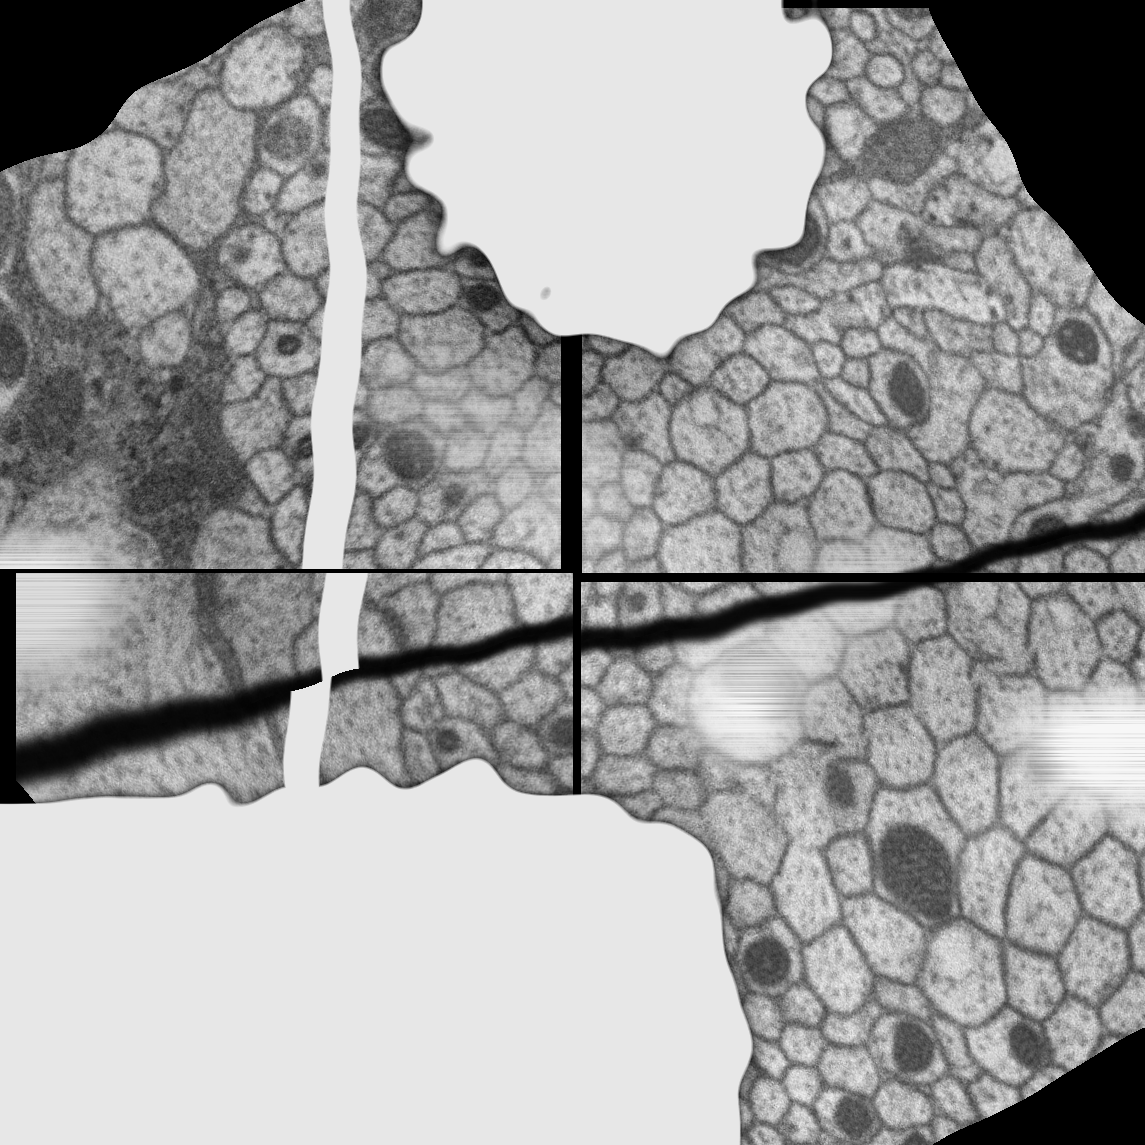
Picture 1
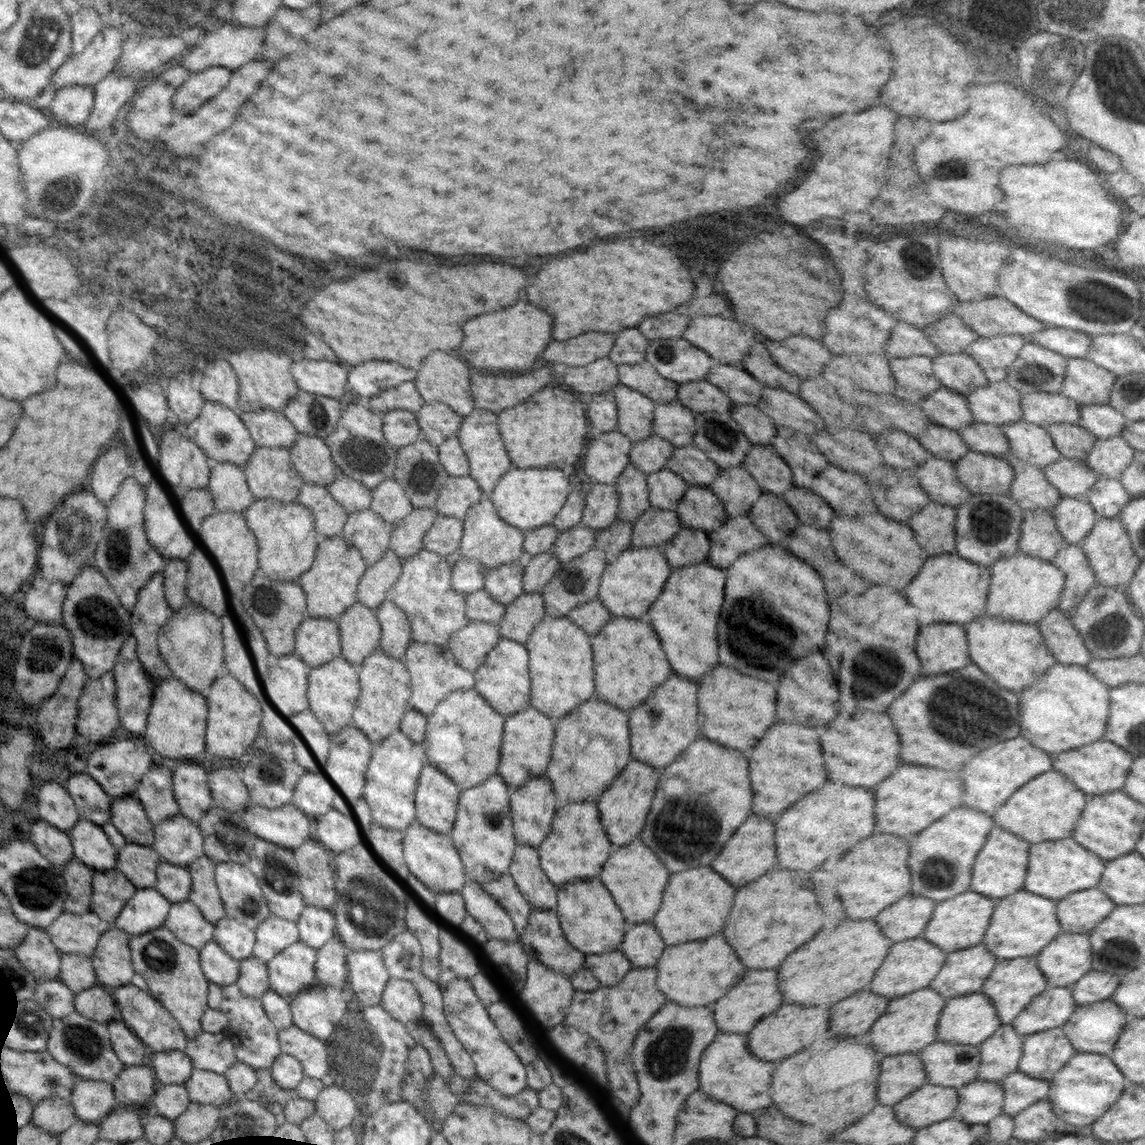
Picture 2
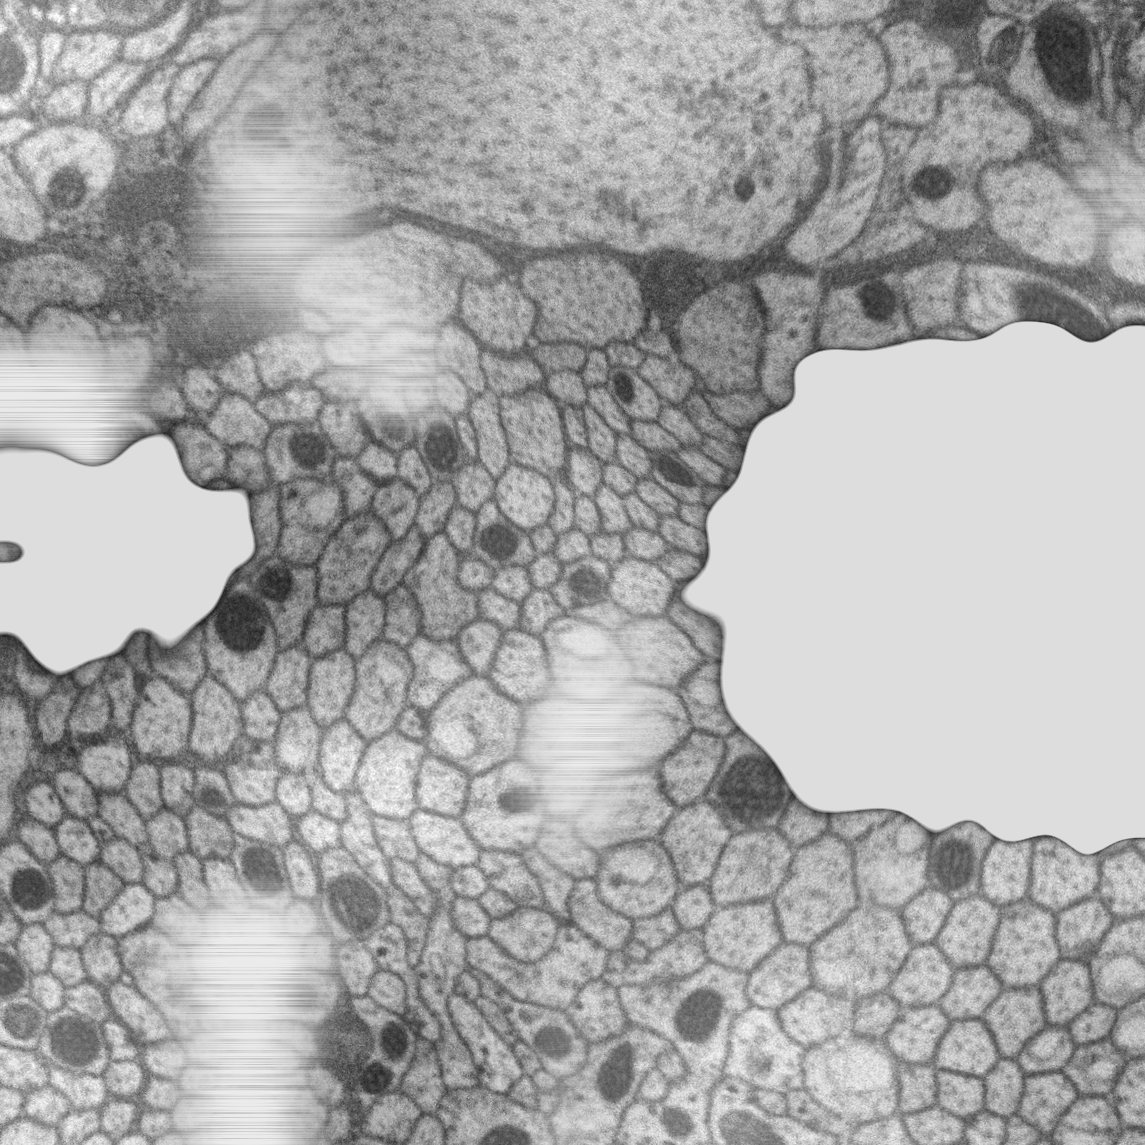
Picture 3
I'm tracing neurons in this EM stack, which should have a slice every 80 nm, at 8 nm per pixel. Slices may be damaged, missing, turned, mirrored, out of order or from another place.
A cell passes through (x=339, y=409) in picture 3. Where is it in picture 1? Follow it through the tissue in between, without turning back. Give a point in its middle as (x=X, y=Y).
(x=396, y=402)

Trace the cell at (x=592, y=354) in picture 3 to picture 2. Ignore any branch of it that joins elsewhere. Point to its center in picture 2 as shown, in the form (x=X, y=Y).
(x=628, y=349)

